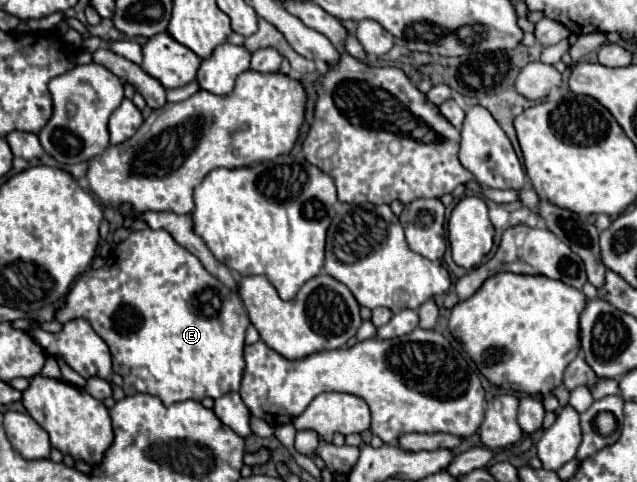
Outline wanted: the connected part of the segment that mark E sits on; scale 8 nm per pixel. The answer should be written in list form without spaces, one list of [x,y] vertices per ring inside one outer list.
[[[142,229],[142,231],[134,231],[128,235],[126,241],[118,243],[114,253],[108,257],[106,265],[100,267],[100,269],[90,269],[86,271],[84,275],[80,275],[72,289],[70,289],[70,295],[66,299],[66,307],[62,307],[58,313],[56,313],[56,319],[60,323],[68,323],[72,319],[86,319],[92,329],[106,341],[106,345],[110,347],[110,353],[112,353],[112,363],[114,363],[114,371],[122,375],[124,379],[124,393],[126,395],[134,395],[134,393],[148,393],[148,395],[154,395],[158,397],[166,407],[172,405],[172,403],[180,403],[180,401],[188,401],[188,399],[194,399],[194,401],[202,401],[204,397],[212,397],[212,399],[218,399],[226,393],[232,393],[232,391],[238,391],[240,389],[240,379],[242,379],[242,373],[244,373],[244,357],[242,357],[242,349],[244,349],[244,335],[246,335],[246,327],[250,323],[248,315],[246,315],[246,309],[244,309],[244,303],[242,299],[234,293],[234,291],[228,291],[228,287],[224,287],[216,277],[212,277],[200,263],[200,259],[196,255],[192,255],[190,251],[186,251],[182,245],[178,245],[172,235],[164,229]]]

